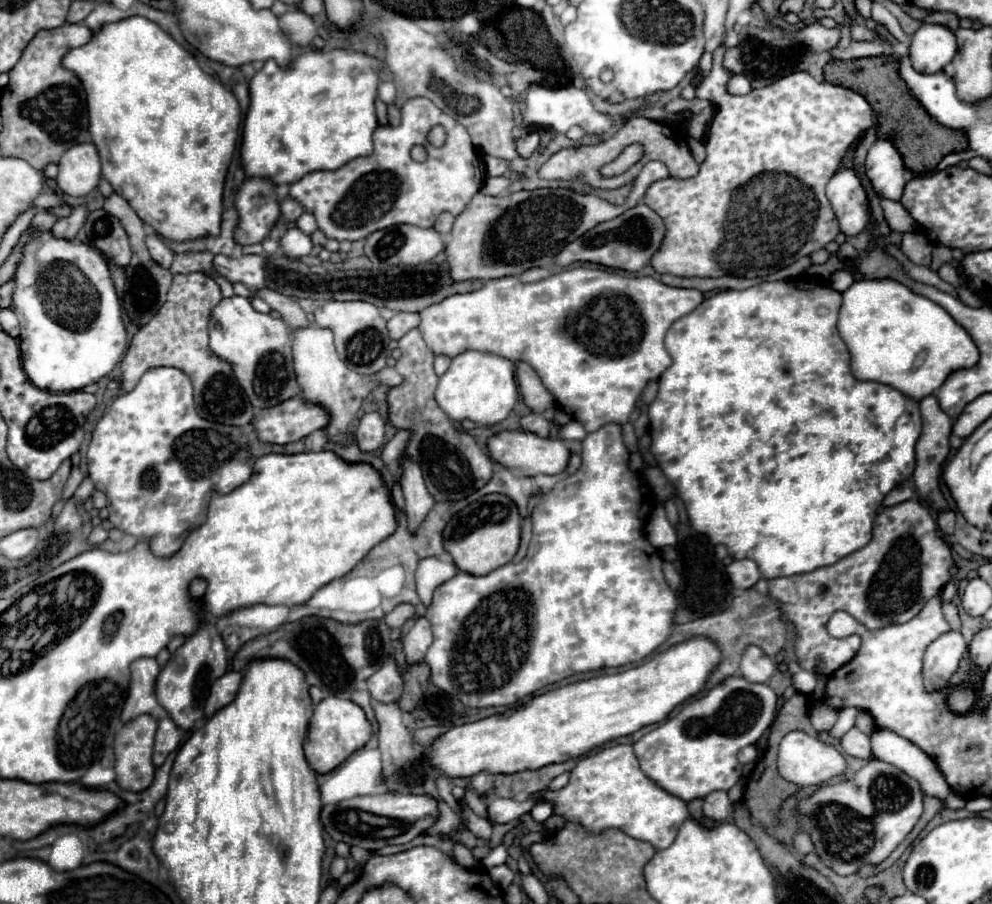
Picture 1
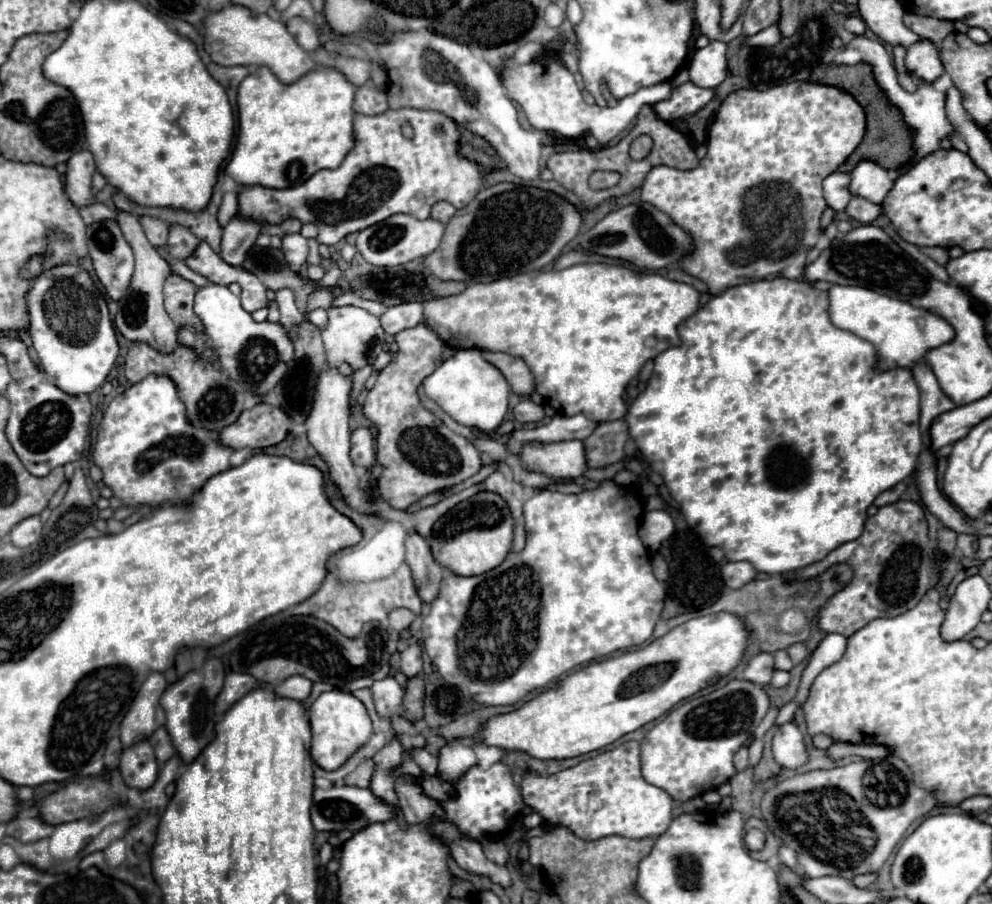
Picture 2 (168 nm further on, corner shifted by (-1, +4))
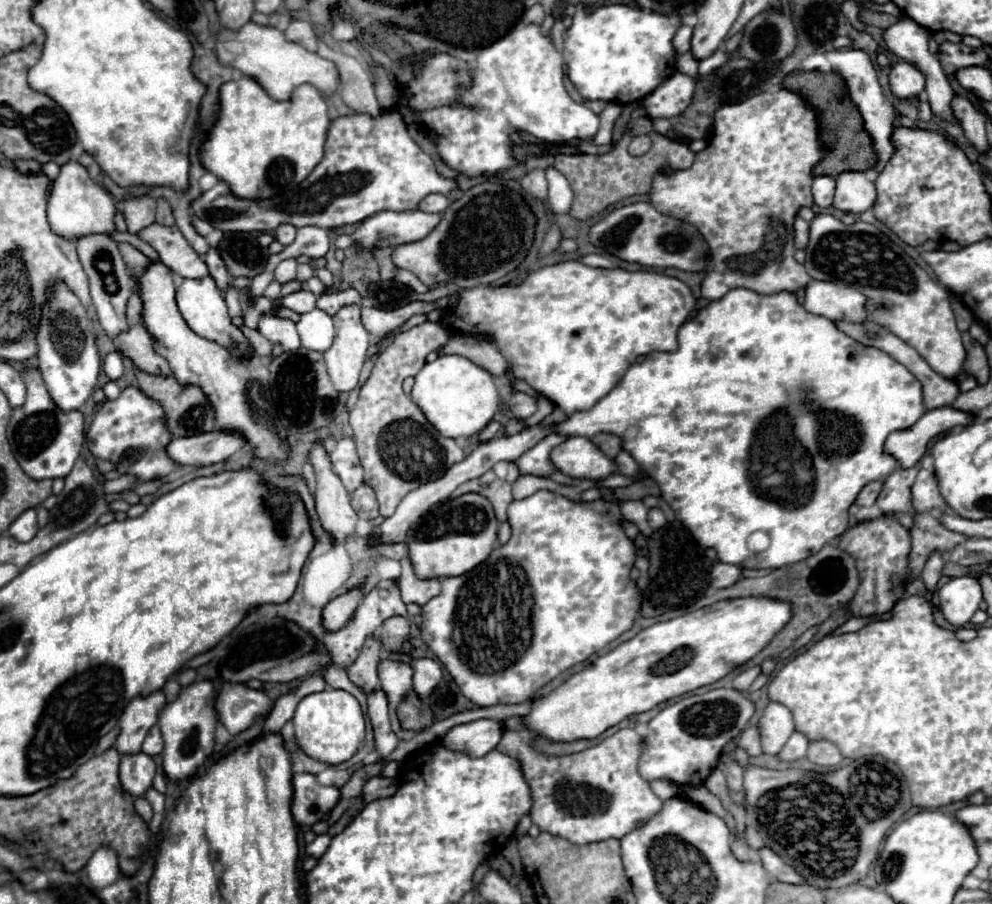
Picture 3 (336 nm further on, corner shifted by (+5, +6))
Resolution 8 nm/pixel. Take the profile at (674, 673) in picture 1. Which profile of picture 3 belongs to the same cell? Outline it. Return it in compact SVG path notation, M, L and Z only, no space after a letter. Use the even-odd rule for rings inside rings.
M736 598L736 600L720 600L716 606L708 606L668 622L658 622L650 628L644 628L632 640L620 644L612 652L596 658L582 672L572 674L566 682L562 682L548 696L532 702L532 710L522 718L522 726L546 740L552 742L576 742L576 740L592 740L598 738L608 728L620 724L622 720L652 710L654 706L688 694L700 686L714 684L724 678L730 670L742 666L752 656L756 656L772 636L790 620L790 604L770 600L770 598Z

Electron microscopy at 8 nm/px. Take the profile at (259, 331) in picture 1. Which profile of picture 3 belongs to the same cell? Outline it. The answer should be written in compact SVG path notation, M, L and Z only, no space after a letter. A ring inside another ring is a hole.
M212 276L198 280L182 280L182 284L176 288L176 302L180 306L180 314L184 314L184 320L188 322L188 326L192 326L192 330L196 330L196 334L224 346L234 358L242 358L242 360L254 358L252 344L244 336L244 332L232 324L226 300L224 296L220 296L220 290L212 280Z

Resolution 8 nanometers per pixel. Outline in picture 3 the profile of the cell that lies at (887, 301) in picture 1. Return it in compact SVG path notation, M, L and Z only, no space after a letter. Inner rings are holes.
M812 280L806 288L804 308L834 322L844 320L852 324L862 324L866 322L866 318L870 318L870 312L866 308L866 296L858 290L834 282Z

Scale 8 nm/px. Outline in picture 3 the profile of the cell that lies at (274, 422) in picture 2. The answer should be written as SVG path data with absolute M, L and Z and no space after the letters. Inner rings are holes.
M214 430L186 438L172 438L172 442L168 444L168 456L180 466L208 466L214 462L224 462L244 444L246 438L242 432Z

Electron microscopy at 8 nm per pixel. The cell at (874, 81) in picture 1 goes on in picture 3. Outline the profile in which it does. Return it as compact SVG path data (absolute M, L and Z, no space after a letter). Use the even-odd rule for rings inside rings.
M800 70L788 74L784 86L792 92L804 96L812 106L820 110L820 130L822 140L830 146L830 154L826 154L814 168L814 176L838 176L846 170L870 170L876 166L878 156L874 152L874 142L870 134L864 130L864 120L852 102L846 82L838 72L820 72L820 70Z

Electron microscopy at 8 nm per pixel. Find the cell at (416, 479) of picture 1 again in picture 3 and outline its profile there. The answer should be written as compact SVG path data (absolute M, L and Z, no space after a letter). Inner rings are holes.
M402 558L402 576L400 576L400 594L406 604L414 602L418 606L424 606L428 600L432 600L436 594L440 594L440 582L436 578L418 578L414 574L410 558Z

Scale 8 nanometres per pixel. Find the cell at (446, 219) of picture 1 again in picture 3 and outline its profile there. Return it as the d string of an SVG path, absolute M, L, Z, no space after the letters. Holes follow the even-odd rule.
M428 194L422 202L420 202L420 210L422 212L434 212L434 214L442 214L446 208L448 208L450 200L442 194Z

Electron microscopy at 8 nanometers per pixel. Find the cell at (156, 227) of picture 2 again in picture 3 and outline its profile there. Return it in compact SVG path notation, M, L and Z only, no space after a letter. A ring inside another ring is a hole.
M142 196L142 198L126 198L122 202L124 206L124 216L128 224L130 234L138 234L146 226L154 224L154 214L156 214L156 200L152 196Z

